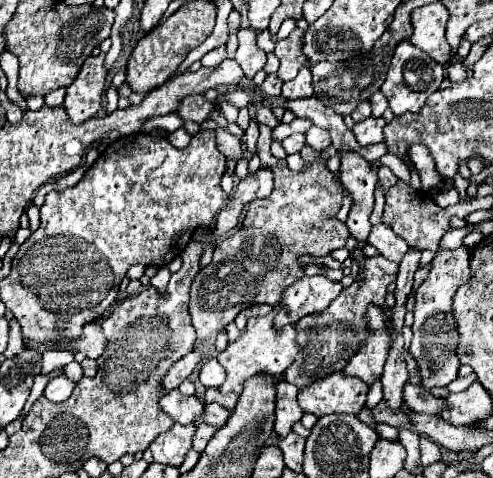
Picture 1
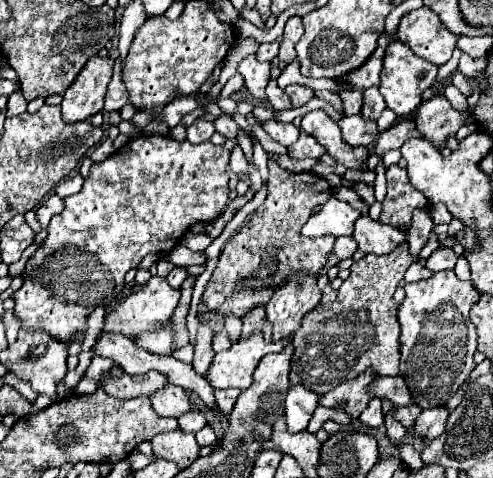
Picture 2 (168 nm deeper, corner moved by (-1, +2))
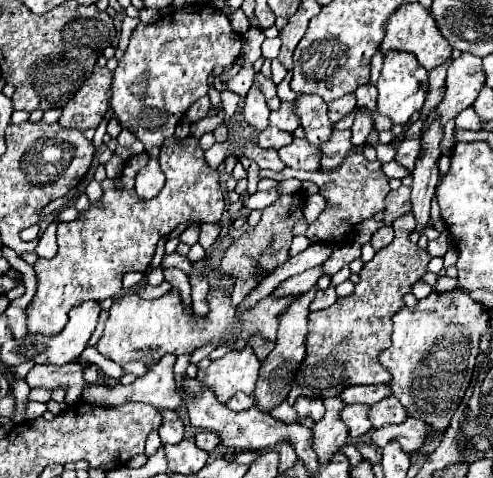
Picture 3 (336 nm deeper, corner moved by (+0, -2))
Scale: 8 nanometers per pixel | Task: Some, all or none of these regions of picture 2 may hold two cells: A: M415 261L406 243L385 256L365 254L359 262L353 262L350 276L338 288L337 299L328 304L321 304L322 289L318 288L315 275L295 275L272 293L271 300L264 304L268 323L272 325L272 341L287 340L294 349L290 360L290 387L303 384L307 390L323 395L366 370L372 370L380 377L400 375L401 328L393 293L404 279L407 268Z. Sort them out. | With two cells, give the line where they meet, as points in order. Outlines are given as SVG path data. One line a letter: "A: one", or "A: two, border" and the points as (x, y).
A: two, border (320, 303), (300, 320), (288, 340)

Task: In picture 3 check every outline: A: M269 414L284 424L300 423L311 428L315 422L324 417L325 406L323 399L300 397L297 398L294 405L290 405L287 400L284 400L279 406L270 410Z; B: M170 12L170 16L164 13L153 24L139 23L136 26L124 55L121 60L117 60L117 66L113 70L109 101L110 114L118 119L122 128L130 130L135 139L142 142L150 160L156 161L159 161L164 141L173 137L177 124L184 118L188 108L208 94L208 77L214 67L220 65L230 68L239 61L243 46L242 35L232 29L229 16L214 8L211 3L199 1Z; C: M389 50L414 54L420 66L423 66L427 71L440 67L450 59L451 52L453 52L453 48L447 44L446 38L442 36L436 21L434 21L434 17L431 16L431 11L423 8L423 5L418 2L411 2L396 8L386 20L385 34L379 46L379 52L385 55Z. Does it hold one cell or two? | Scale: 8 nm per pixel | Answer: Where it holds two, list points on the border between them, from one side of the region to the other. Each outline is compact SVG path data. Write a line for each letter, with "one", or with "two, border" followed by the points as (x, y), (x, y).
A: two, border (293, 405), (294, 409), (303, 418), (310, 418), (314, 422)
B: one
C: one

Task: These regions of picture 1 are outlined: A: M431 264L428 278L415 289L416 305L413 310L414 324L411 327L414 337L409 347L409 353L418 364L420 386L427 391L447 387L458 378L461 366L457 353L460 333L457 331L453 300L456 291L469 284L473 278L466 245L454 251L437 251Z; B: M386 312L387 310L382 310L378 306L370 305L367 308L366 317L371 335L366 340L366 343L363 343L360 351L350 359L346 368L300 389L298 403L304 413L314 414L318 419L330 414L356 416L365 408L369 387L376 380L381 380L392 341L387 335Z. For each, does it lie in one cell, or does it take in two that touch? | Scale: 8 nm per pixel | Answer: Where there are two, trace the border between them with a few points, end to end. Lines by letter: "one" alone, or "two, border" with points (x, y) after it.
A: one
B: two, border (343, 370), (346, 376), (357, 377), (369, 386)

